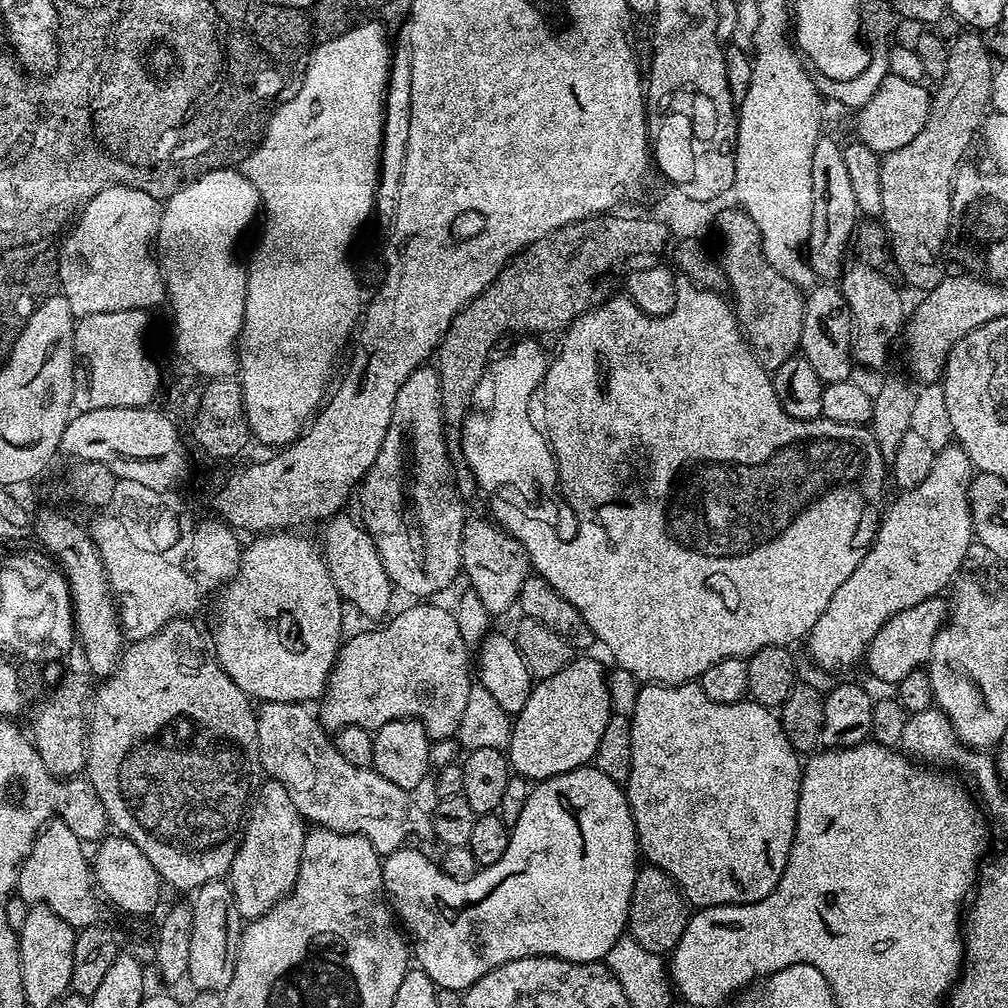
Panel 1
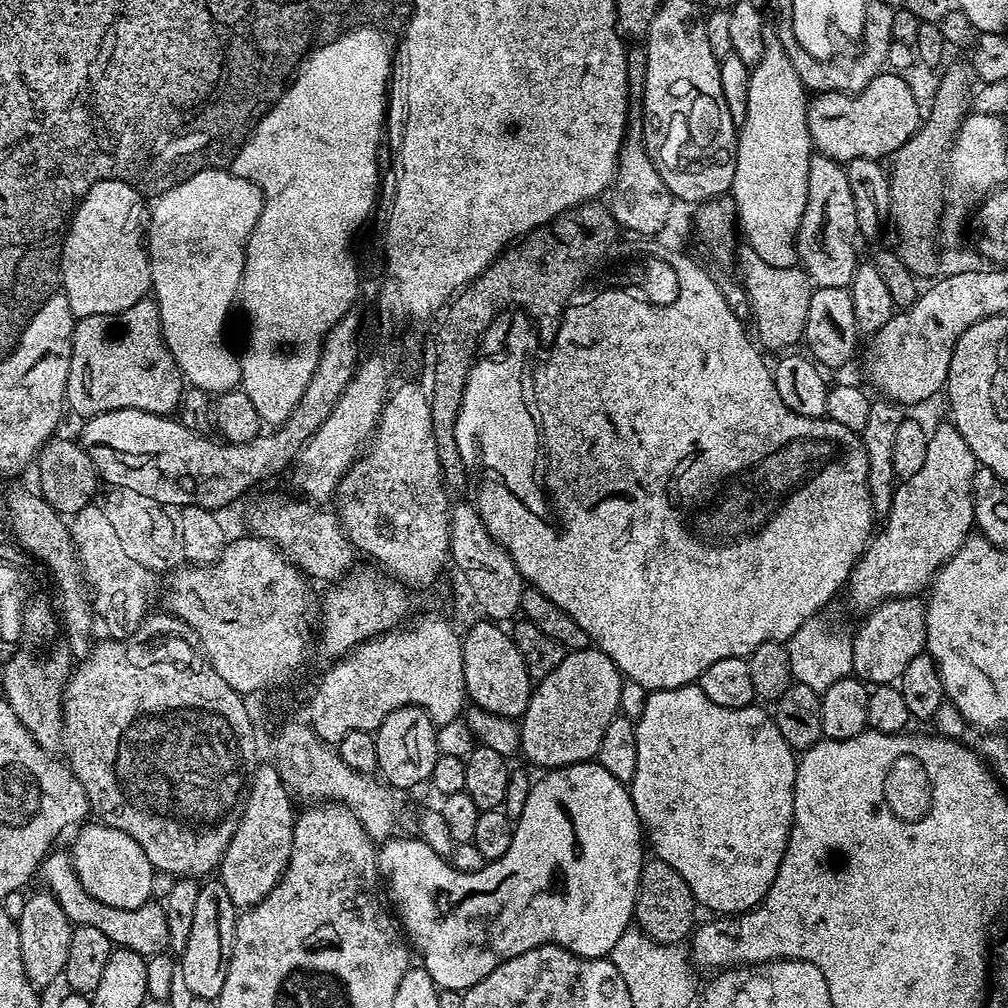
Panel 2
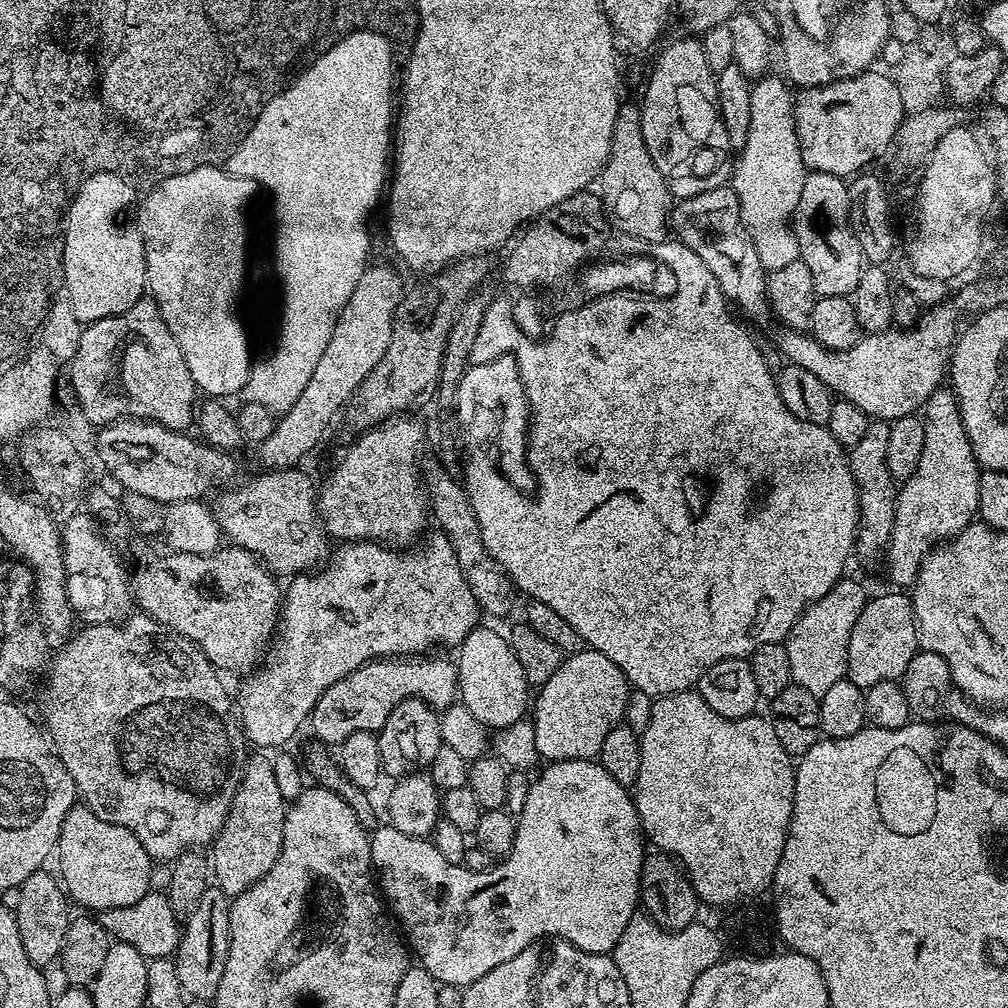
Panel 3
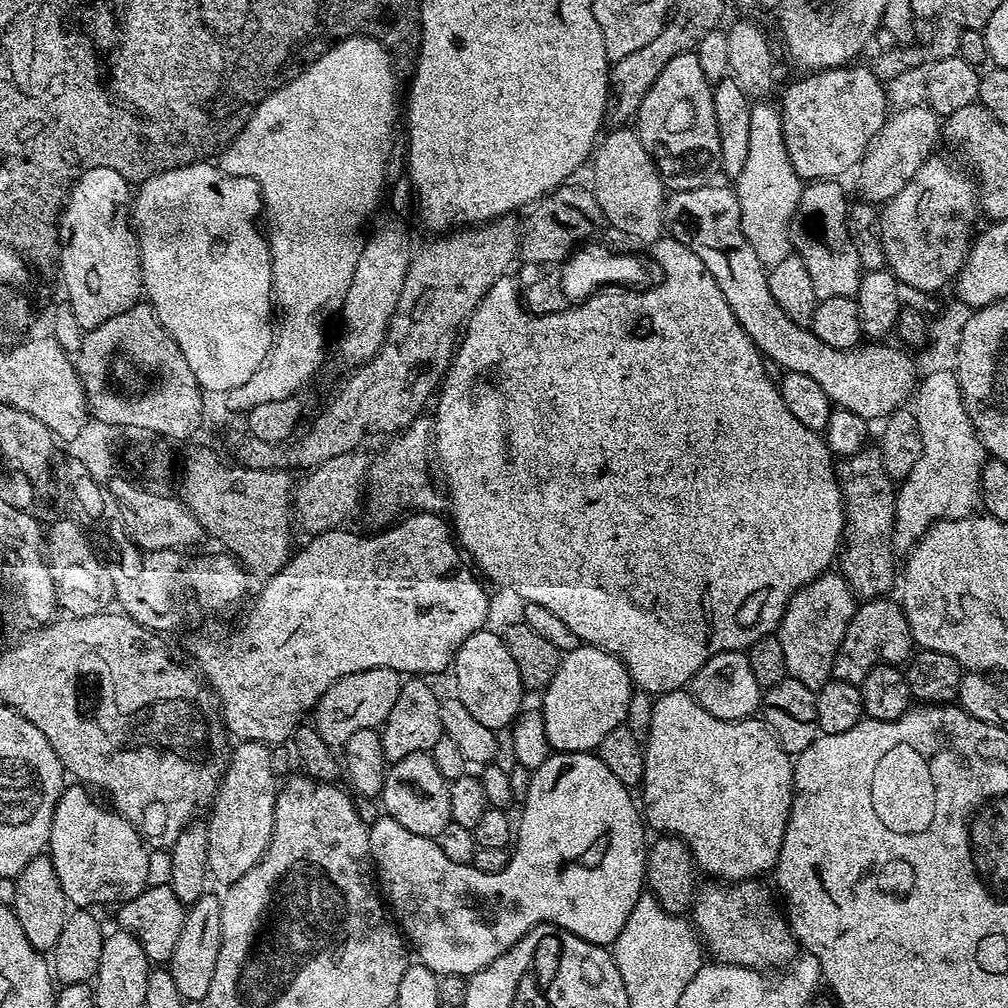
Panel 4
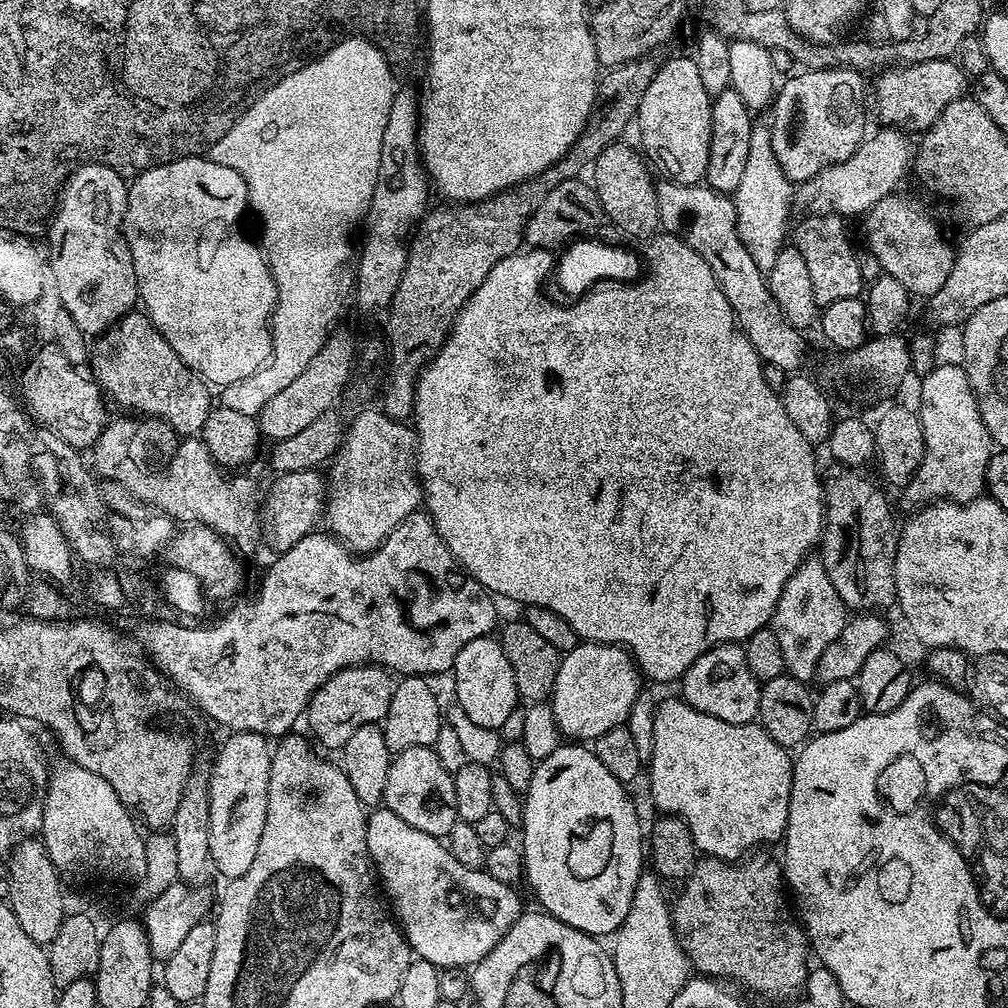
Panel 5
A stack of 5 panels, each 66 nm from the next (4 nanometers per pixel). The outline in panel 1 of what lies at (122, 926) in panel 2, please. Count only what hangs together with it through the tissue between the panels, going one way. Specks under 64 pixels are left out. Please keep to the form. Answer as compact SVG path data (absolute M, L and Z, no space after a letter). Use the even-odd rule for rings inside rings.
M53 818L36 836L30 854L20 868L18 881L18 895L28 905L44 904L54 910L54 914L58 914L62 922L77 930L101 923L100 915L105 908L90 879L90 860L89 857L84 857L84 848L85 841L80 840L78 834L70 830L70 826L66 826L64 819Z

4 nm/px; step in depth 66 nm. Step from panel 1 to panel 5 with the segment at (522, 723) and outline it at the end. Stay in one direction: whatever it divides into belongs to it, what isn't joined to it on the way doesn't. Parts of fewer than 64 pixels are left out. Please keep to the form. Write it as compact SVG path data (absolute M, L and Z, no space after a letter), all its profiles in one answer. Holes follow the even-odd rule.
M577 643L574 650L563 653L550 697L561 737L572 742L595 742L606 730L627 725L641 687L642 673L627 648L619 644Z

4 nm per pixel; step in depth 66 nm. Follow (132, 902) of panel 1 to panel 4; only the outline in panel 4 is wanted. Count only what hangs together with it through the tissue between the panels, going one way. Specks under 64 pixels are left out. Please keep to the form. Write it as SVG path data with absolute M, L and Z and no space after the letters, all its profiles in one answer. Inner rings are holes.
M65 787L58 798L46 849L58 874L62 894L69 905L80 910L91 909L91 904L119 906L126 900L133 900L149 887L146 874L149 845L133 824L111 807L103 808L87 787L75 787Z

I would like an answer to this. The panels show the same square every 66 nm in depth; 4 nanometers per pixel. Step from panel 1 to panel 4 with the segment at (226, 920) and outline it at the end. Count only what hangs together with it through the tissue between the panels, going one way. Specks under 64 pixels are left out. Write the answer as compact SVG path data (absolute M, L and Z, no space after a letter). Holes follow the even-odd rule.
M205 894L193 902L184 914L182 934L178 934L178 946L174 946L172 958L166 968L172 973L181 998L207 1001L210 982L214 982L214 970L218 966L218 950L222 950L222 906L219 895Z

